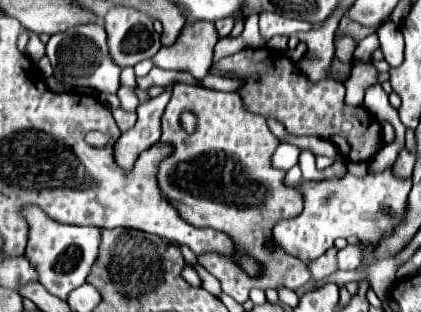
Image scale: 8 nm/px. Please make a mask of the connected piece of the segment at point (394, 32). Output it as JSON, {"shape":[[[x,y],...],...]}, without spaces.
{"shape":[[[387,22],[379,30],[379,42],[381,42],[381,52],[385,54],[385,60],[389,66],[399,66],[403,62],[403,34],[397,24]]]}

